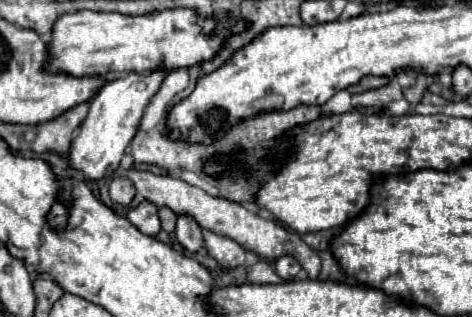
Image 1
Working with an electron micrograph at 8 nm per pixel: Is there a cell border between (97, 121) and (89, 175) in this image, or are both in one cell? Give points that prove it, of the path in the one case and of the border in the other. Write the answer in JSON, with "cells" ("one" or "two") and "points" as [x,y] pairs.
{"cells":"one","points":[[109,154],[93,173]]}

